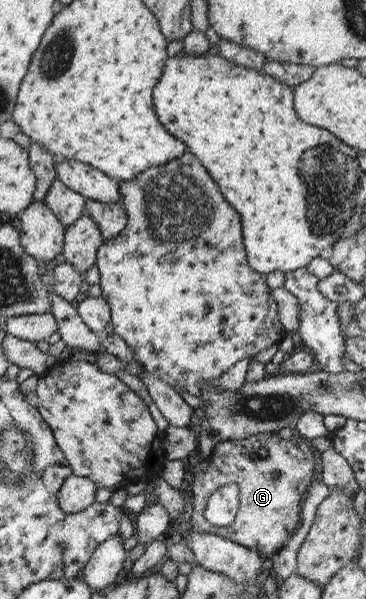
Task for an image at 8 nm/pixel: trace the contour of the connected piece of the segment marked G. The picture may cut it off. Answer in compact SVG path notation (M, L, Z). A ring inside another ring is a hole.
M277 431L256 433L242 440L225 440L215 444L207 457L196 463L192 481L193 508L190 515L190 525L195 533L207 531L207 533L219 535L223 539L229 539L243 545L247 549L255 550L261 557L270 557L284 545L300 525L300 507L305 499L307 488L318 477L315 472L317 459L313 455L313 448L309 440L301 438L294 433L289 439L279 437ZM272 471L277 471L277 478L273 478ZM225 484L235 484L238 489L238 508L233 521L225 527L211 525L207 519L203 519L203 508L207 498L217 488Z

